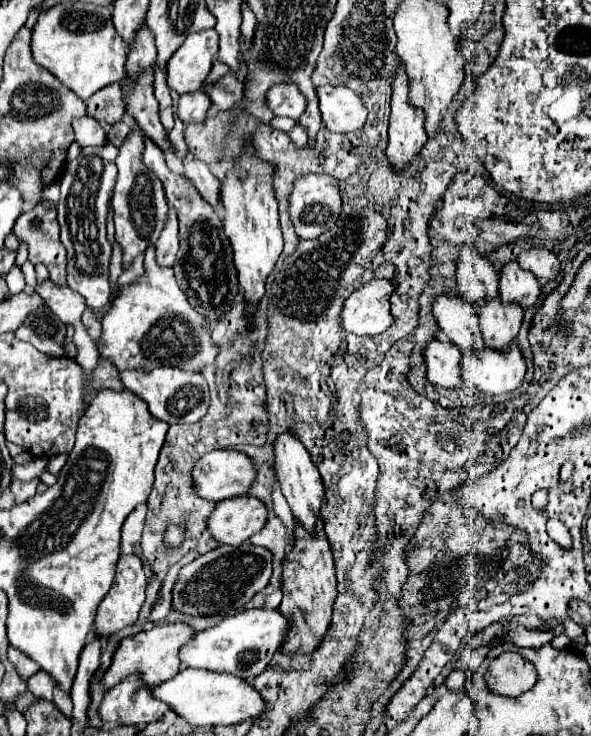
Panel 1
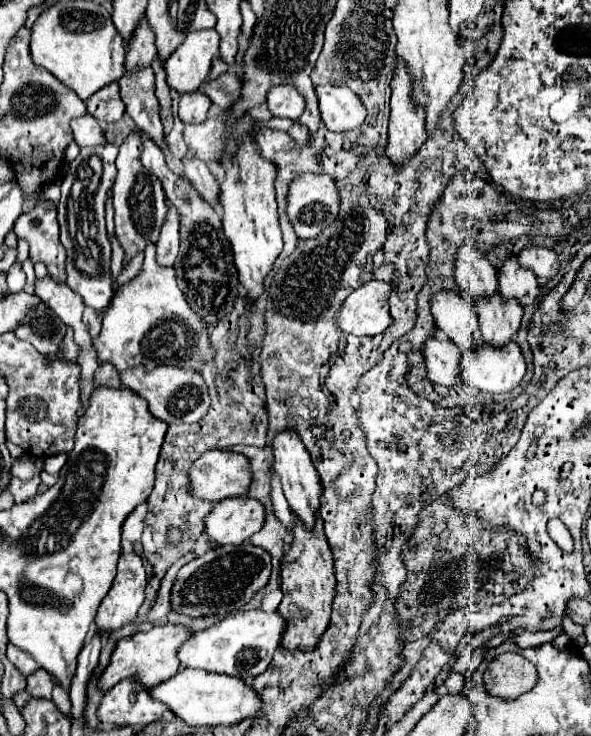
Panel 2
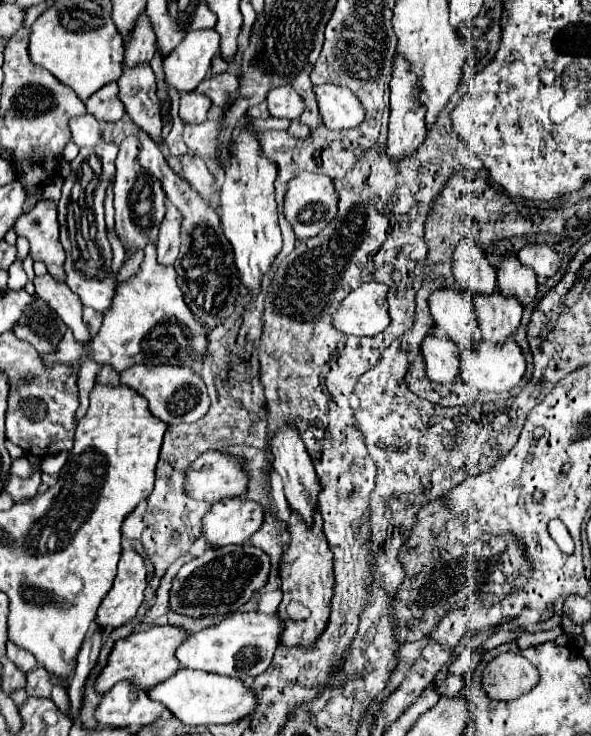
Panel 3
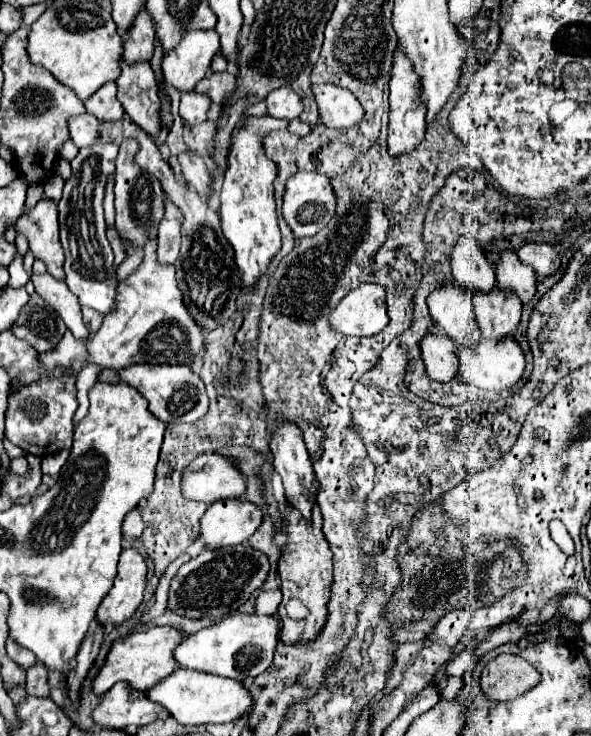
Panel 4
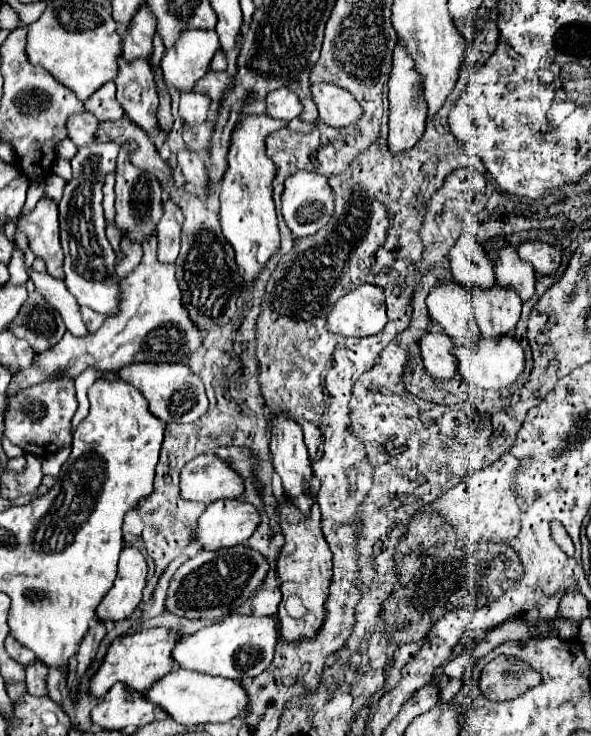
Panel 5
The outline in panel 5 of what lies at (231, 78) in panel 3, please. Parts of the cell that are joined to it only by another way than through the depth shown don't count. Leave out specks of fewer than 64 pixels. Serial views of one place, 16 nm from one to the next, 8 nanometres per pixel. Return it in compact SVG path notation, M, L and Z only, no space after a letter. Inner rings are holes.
M206 72L196 84L194 84L194 92L206 94L210 96L214 102L220 100L220 96L232 86L232 76L228 72Z

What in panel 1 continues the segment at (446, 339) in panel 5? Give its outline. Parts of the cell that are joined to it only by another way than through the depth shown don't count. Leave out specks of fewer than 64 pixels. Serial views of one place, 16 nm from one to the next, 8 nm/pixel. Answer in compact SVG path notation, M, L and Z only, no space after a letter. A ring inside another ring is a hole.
M430 340L424 348L424 362L426 362L426 376L432 384L456 388L462 384L460 376L460 356L462 352L446 340Z

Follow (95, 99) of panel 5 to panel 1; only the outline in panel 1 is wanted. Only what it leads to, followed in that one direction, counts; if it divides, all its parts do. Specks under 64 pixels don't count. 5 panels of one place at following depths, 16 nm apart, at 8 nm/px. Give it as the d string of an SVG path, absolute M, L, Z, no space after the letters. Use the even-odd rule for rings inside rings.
M108 84L86 100L88 114L100 124L114 124L124 116L124 100L120 100L120 84Z

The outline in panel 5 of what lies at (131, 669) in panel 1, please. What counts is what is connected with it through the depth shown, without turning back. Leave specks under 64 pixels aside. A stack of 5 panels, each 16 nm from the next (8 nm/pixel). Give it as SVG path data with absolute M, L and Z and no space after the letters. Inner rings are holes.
M150 628L150 630L136 630L126 636L120 636L110 642L104 662L96 670L96 674L90 678L90 694L100 698L104 696L116 682L122 682L128 692L142 692L152 684L152 680L158 680L160 676L168 674L172 670L172 658L170 652L176 646L176 640L180 636L174 632L168 632L166 628Z

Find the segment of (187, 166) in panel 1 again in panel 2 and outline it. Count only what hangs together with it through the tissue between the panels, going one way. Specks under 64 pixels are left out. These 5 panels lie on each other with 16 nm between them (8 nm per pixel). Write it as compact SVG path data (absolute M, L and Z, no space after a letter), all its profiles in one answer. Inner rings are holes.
M182 158L184 164L184 178L198 190L198 194L206 200L206 202L214 202L216 194L218 194L218 182L216 178L210 174L208 166L204 160L200 158Z

